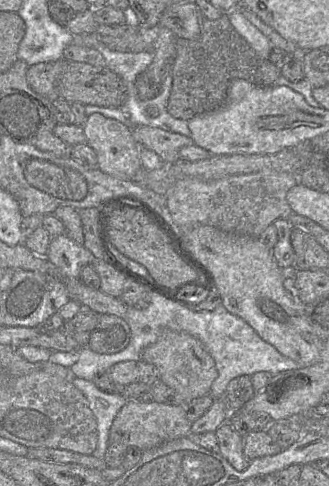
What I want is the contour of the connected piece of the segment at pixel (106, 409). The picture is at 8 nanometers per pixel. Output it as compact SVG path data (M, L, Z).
M75 377L73 384L83 393L96 418L98 444L93 456L103 460L109 445L108 439L111 425L127 400L123 395L100 390L92 380Z

